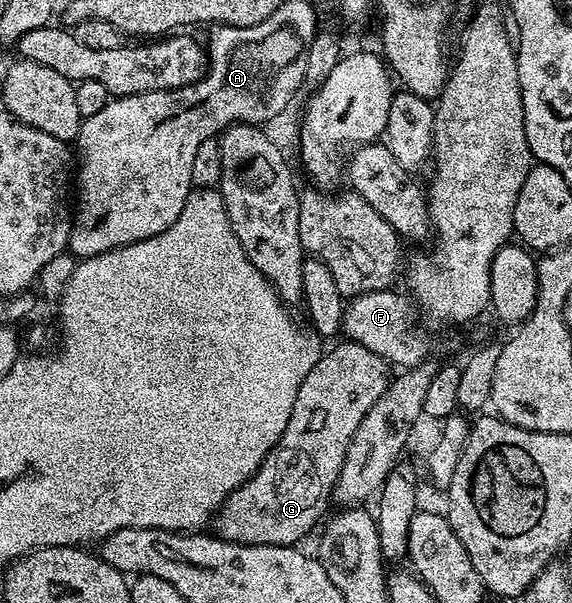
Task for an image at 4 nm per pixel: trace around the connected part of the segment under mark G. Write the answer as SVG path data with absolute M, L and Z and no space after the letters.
M336 341L336 346L328 354L327 351L320 353L317 364L309 368L309 376L305 376L305 380L301 380L301 388L297 388L297 400L293 400L289 424L285 424L281 440L265 456L265 460L259 465L259 471L248 482L238 486L214 515L214 533L224 541L246 546L294 546L302 543L302 538L315 525L320 525L319 517L327 506L327 498L329 502L334 495L337 476L345 464L349 440L353 440L357 424L365 420L365 412L369 412L369 408L377 404L393 377L392 371L387 371L387 359L380 354L365 348L360 342L342 341Z

